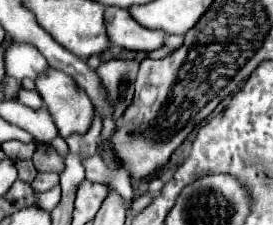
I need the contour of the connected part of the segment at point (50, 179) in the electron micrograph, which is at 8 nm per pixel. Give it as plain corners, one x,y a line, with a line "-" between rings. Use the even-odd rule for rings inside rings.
38,173
32,186
38,192
48,191
59,185
59,175
55,173

